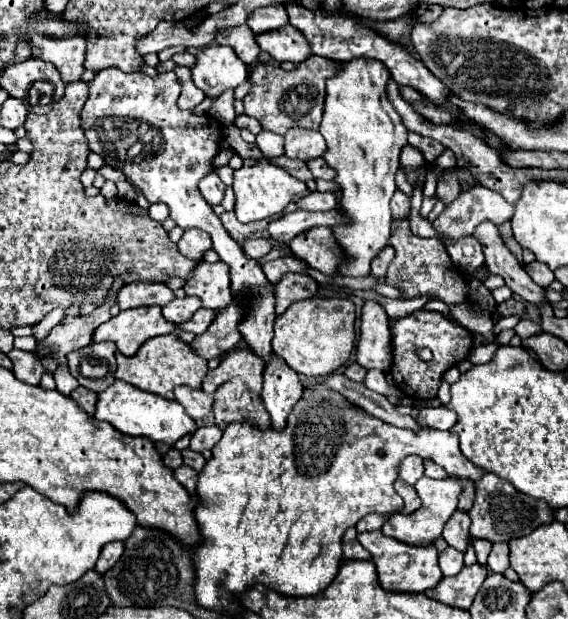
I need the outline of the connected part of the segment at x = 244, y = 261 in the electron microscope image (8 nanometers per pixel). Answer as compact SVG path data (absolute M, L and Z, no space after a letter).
M106 68L88 82L90 96L82 110L82 130L88 138L90 150L100 154L108 166L122 170L136 188L148 198L150 204L164 202L170 208L170 218L182 228L200 228L210 234L212 250L222 262L230 266L230 280L234 294L254 294L254 306L240 334L250 350L264 360L272 358L272 330L274 330L274 292L256 260L242 254L242 246L230 238L212 206L202 198L198 180L212 172L212 158L222 140L222 124L210 114L194 116L190 110L176 106L180 84L174 72L162 72L156 78L146 74L124 74L122 70Z

